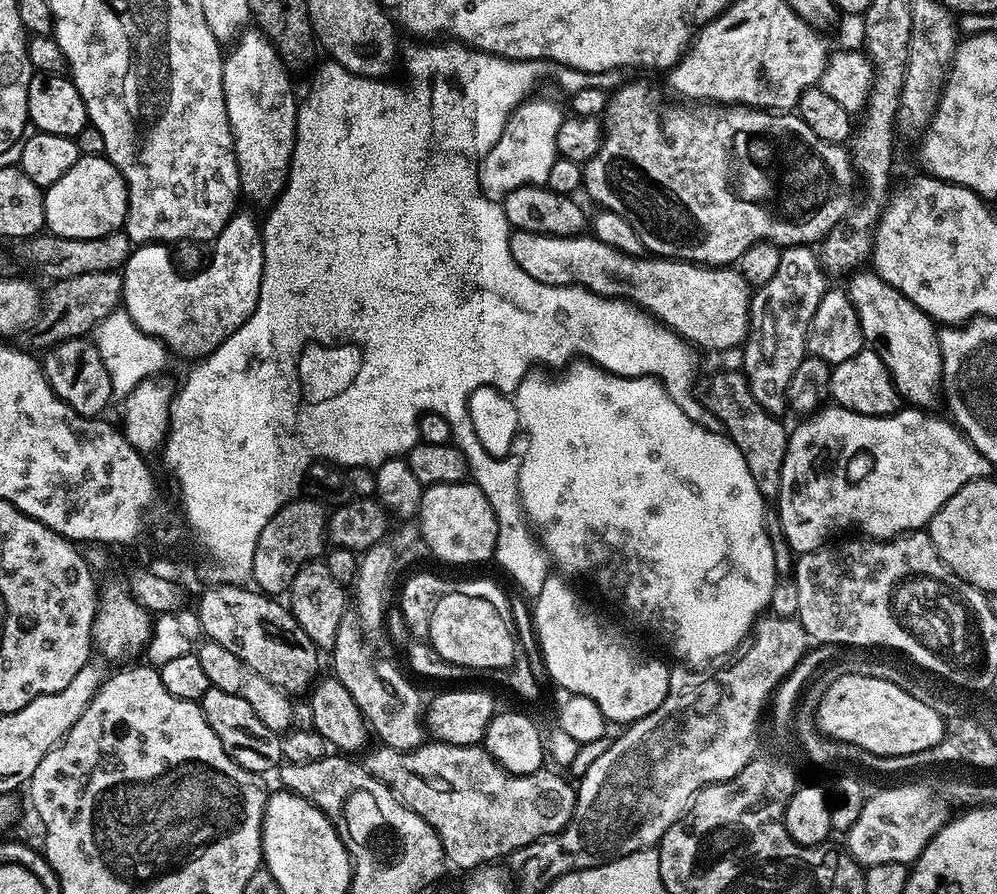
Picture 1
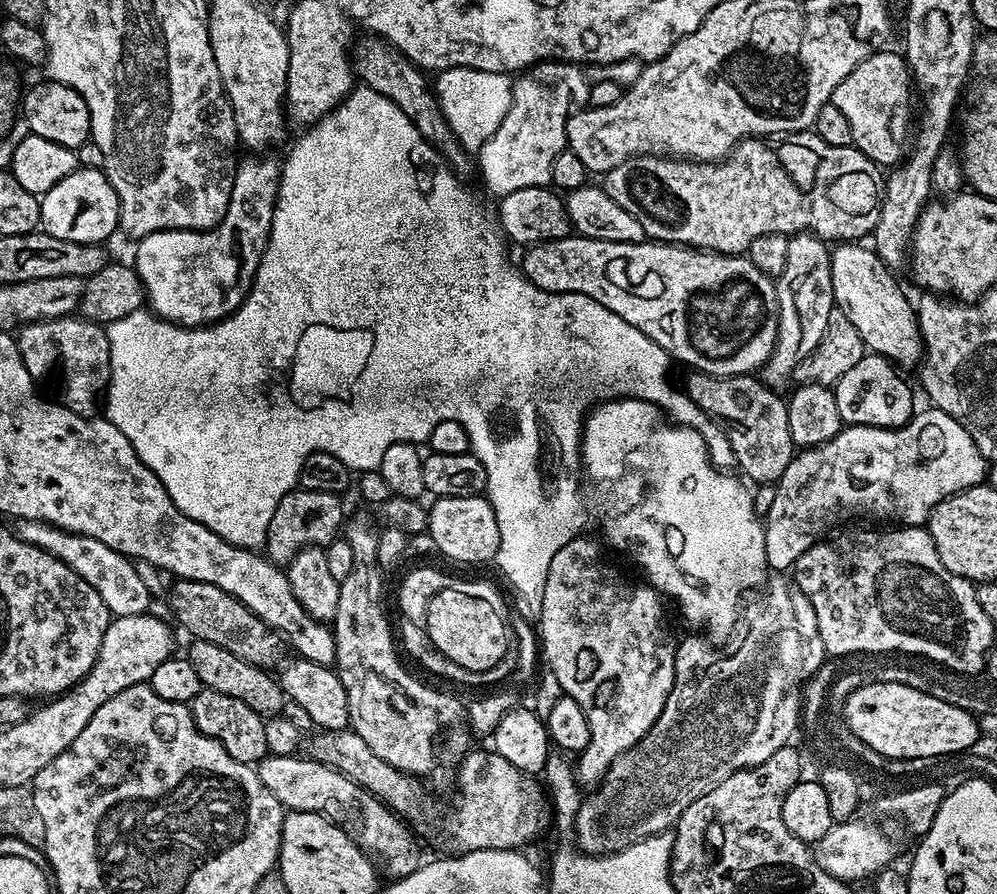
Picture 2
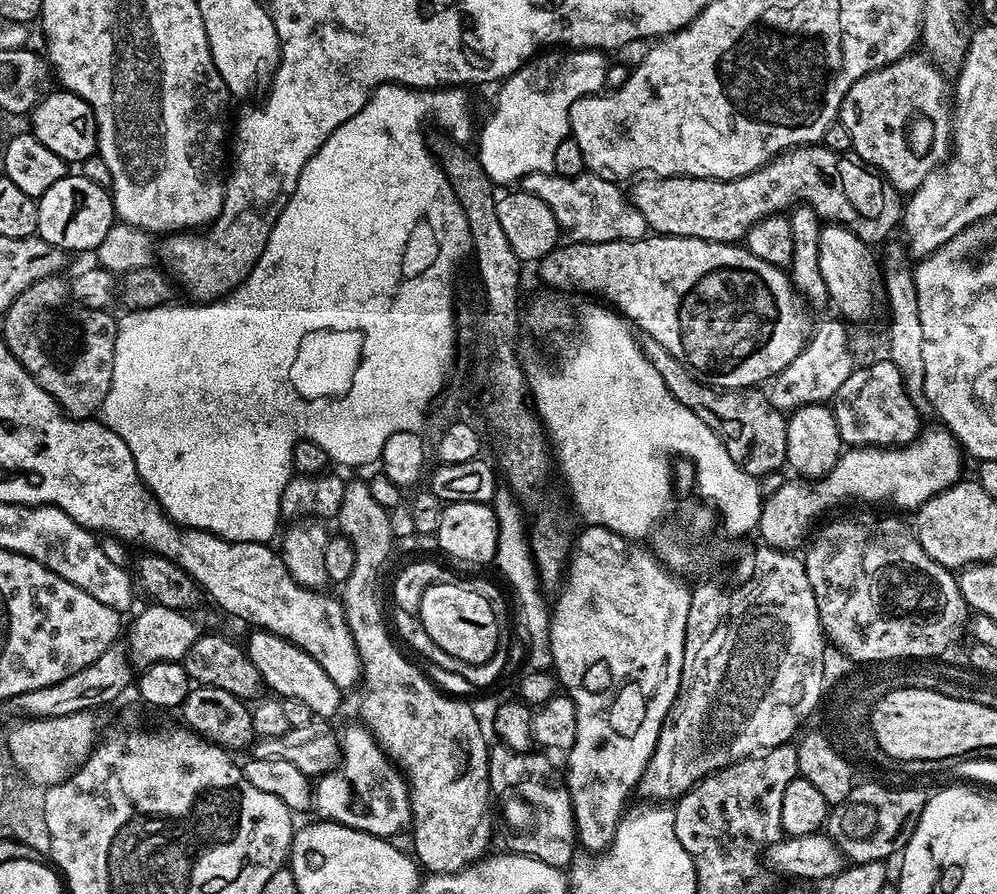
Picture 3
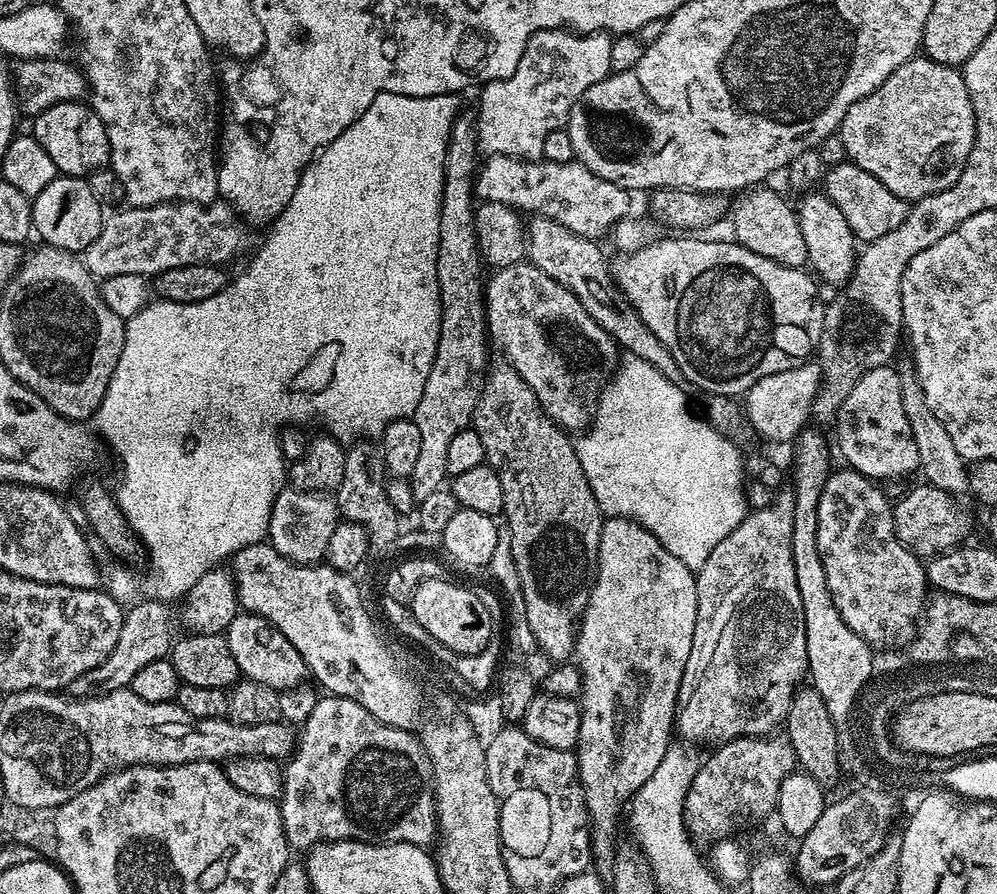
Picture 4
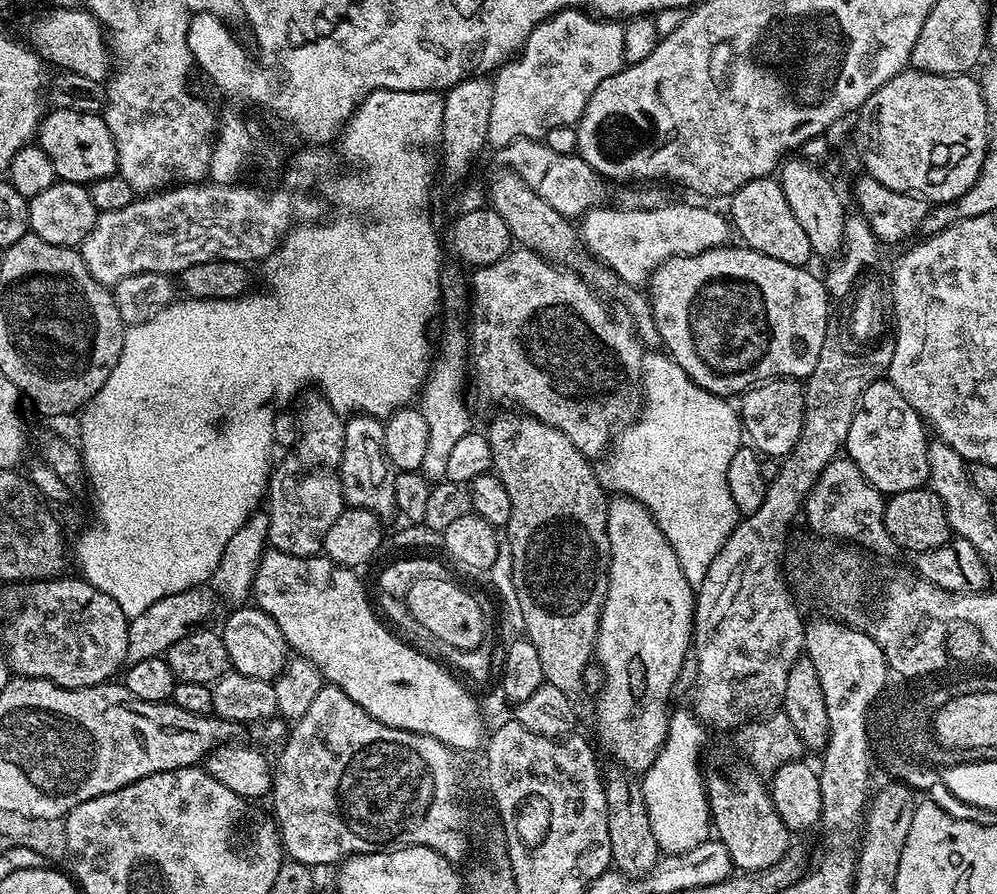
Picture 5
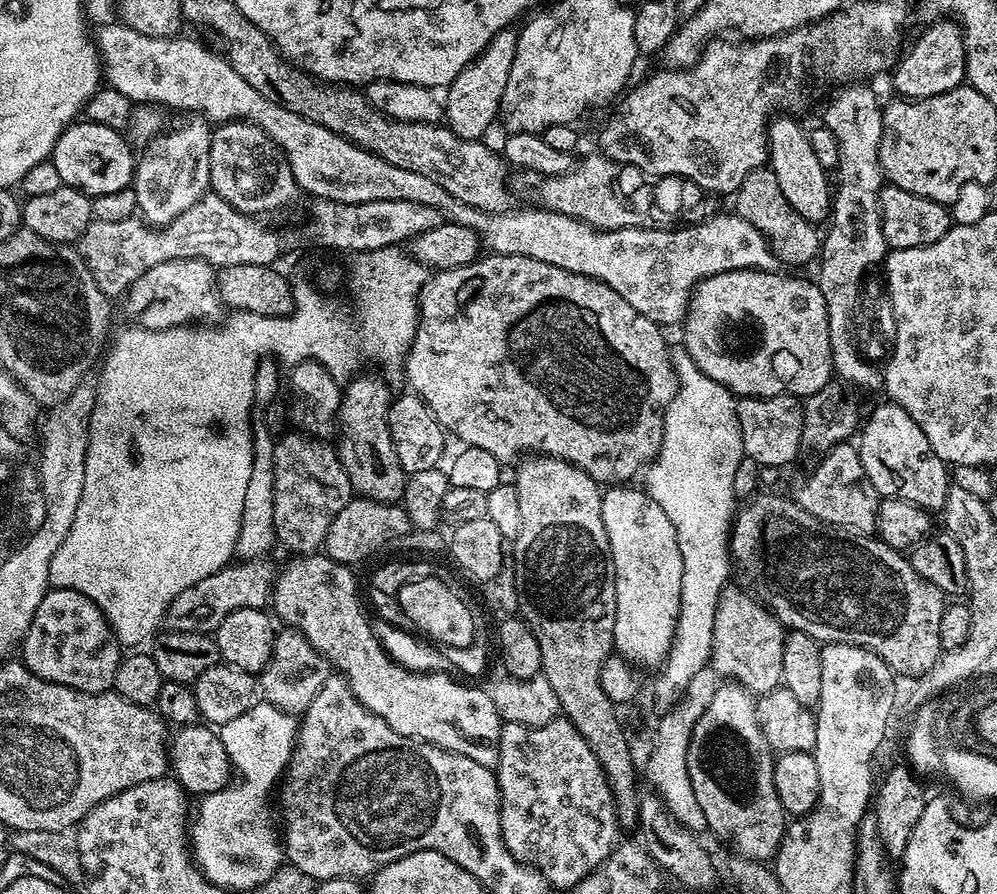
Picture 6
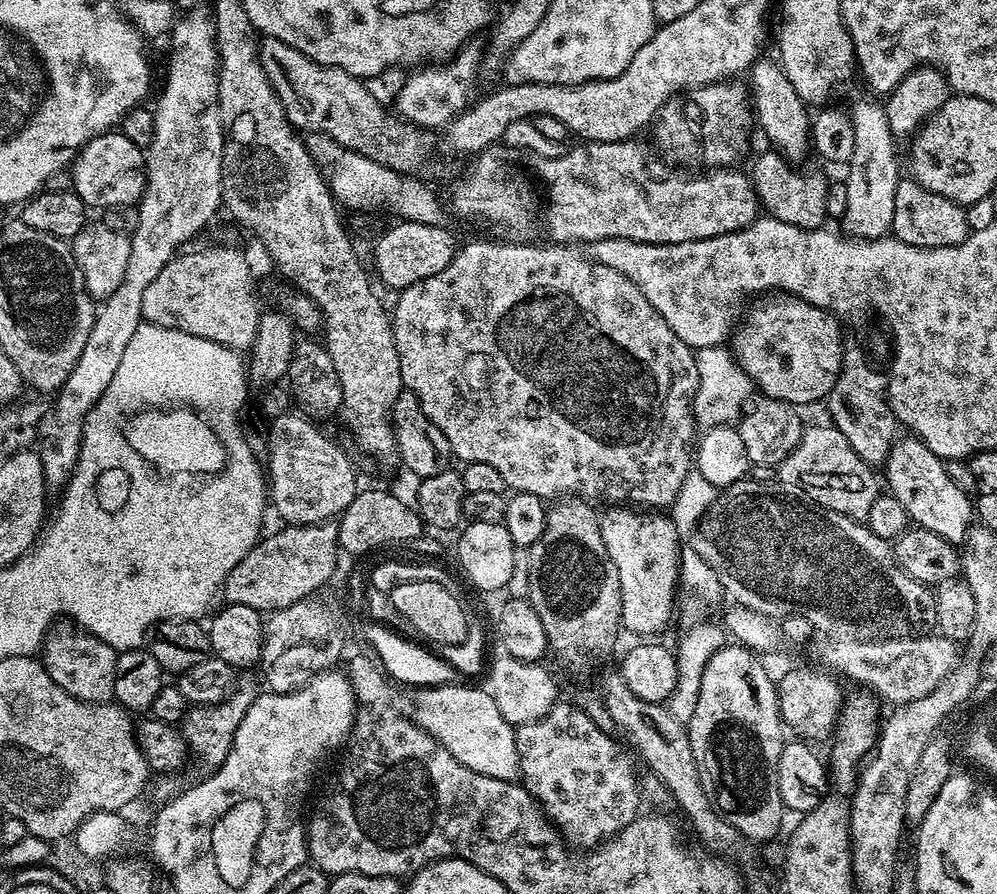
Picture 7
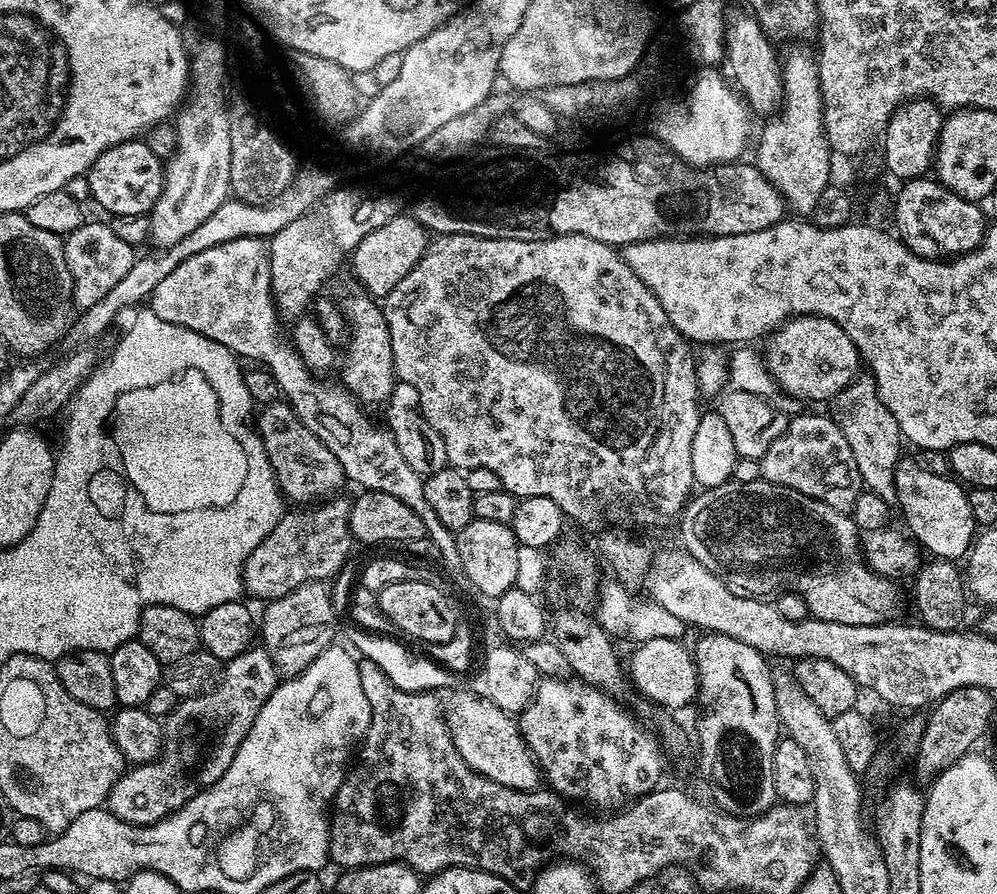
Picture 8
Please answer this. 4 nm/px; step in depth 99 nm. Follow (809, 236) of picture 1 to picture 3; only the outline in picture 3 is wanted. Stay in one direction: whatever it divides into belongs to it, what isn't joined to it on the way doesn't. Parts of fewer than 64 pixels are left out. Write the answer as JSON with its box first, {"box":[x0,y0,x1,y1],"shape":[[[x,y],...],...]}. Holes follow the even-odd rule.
{"box":[631,146,902,246],"shape":[[[823,146],[790,148],[775,156],[768,164],[737,180],[703,180],[693,176],[662,176],[640,178],[631,185],[632,205],[646,218],[649,229],[661,236],[689,236],[699,240],[713,240],[723,244],[743,241],[750,229],[762,218],[787,213],[803,202],[813,208],[821,221],[843,224],[869,246],[883,245],[902,220],[902,196],[893,184],[869,170],[859,159]]]}

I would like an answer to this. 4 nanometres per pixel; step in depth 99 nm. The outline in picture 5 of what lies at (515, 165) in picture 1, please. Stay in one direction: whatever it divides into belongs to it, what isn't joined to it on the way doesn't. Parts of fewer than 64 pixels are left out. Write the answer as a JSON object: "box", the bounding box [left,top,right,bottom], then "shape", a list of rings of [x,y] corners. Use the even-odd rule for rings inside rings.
{"box":[489,8,625,150],"shape":[[[564,8],[537,24],[515,59],[495,75],[489,145],[499,150],[513,140],[540,140],[554,126],[575,125],[594,90],[625,67],[624,27],[615,19],[597,18],[579,8]]]}

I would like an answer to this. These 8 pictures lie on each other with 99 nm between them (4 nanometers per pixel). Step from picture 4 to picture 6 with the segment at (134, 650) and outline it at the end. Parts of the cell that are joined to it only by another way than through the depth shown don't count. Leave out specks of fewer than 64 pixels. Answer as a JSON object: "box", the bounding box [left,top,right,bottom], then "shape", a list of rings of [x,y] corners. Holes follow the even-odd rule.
{"box":[163,559,277,634],"shape":[[[271,559],[243,560],[229,563],[220,572],[210,574],[210,578],[202,578],[202,582],[194,582],[164,612],[163,627],[170,632],[206,632],[215,634],[218,626],[222,626],[226,614],[234,614],[234,610],[243,608],[269,607],[272,599],[272,586],[276,583],[277,569],[272,569]]]}

